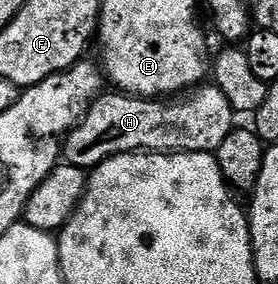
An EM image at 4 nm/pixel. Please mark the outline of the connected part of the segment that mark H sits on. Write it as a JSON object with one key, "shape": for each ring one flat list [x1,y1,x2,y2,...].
{"shape":[[199,84,192,92,183,93,173,100,157,98,136,98,121,92,103,93,90,103,85,114,78,119,73,130,66,135,64,158,71,166,78,166,87,172,117,154,136,154,139,152,165,152,167,154,191,154,216,152,224,140,236,129,236,115,228,104,228,98,220,88,213,84]]}

